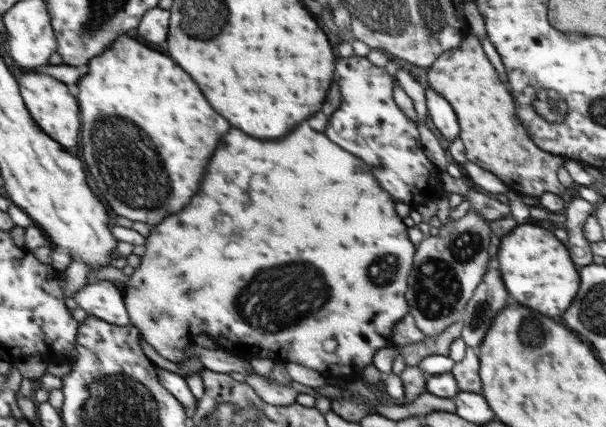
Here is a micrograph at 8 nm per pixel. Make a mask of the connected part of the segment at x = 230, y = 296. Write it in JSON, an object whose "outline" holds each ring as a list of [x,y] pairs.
{"outline":[[[299,123],[289,135],[285,135],[279,141],[259,141],[243,135],[239,129],[229,131],[229,135],[223,135],[223,147],[219,139],[209,159],[209,165],[205,167],[205,183],[201,183],[201,191],[197,191],[197,199],[193,199],[189,207],[177,211],[177,215],[171,215],[169,219],[163,218],[163,221],[150,227],[151,231],[143,245],[145,251],[139,257],[141,262],[129,277],[128,289],[122,297],[129,315],[129,323],[139,329],[140,336],[157,354],[176,365],[185,361],[183,346],[190,344],[194,336],[204,333],[217,348],[247,362],[250,359],[271,359],[274,364],[287,362],[288,365],[303,365],[314,369],[327,379],[337,378],[335,369],[339,369],[343,363],[345,363],[343,369],[345,367],[363,369],[365,365],[371,363],[371,357],[378,349],[385,348],[396,323],[409,313],[404,294],[407,291],[407,278],[411,271],[409,265],[415,247],[407,241],[405,225],[395,215],[391,196],[381,189],[383,188],[379,181],[372,175],[371,168],[364,160],[339,149],[325,135],[309,129],[307,123]]]}

